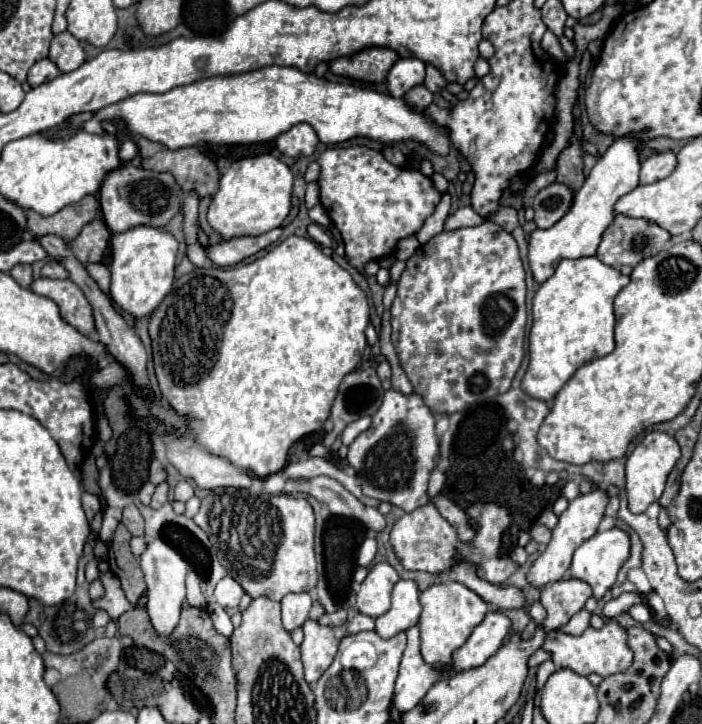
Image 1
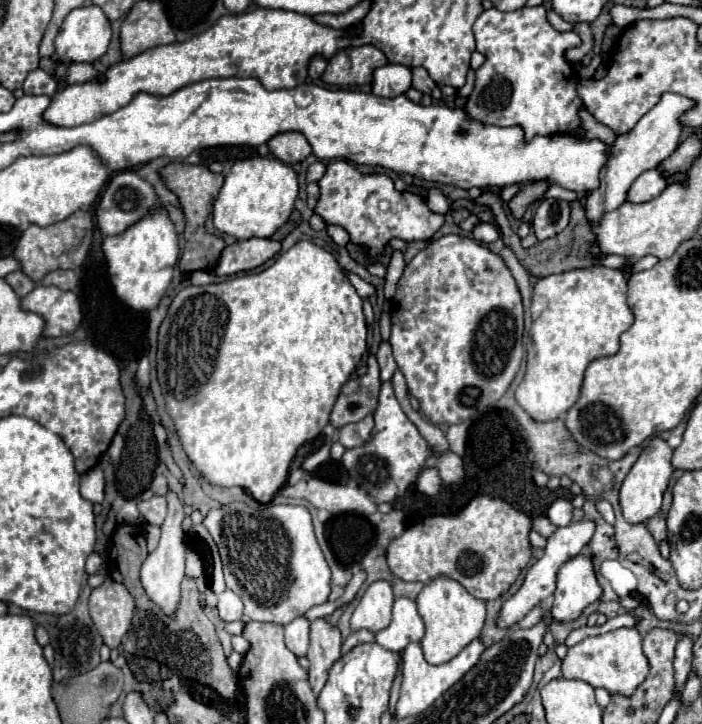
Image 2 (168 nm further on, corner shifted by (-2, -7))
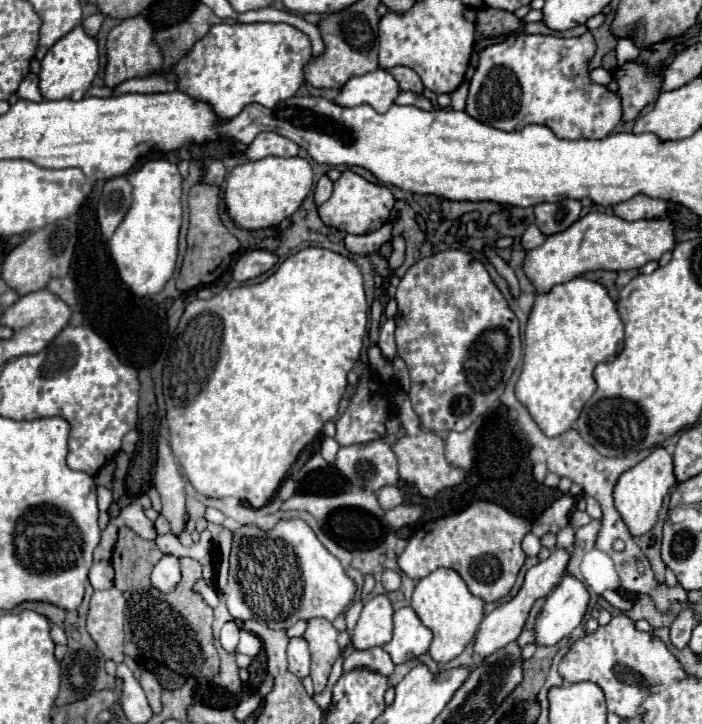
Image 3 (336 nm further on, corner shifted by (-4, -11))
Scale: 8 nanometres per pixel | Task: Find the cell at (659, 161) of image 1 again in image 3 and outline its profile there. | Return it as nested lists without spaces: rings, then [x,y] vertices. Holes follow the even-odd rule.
[[[636,194],[634,198],[620,202],[614,206],[614,214],[624,220],[640,220],[640,218],[658,218],[668,210],[666,200],[650,198],[646,194]]]

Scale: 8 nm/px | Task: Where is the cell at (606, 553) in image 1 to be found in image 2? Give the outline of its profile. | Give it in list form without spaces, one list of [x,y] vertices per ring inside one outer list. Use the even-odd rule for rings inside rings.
[[[576,556],[558,570],[550,614],[556,622],[572,622],[588,604],[600,600],[600,594],[602,588],[596,582],[592,558]]]

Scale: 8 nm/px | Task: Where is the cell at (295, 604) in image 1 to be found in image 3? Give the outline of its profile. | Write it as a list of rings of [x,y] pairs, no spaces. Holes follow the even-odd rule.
[[[302,636],[290,640],[290,644],[288,644],[288,664],[290,664],[290,672],[294,672],[296,676],[300,676],[300,678],[308,676],[310,652],[308,652],[308,642]]]

